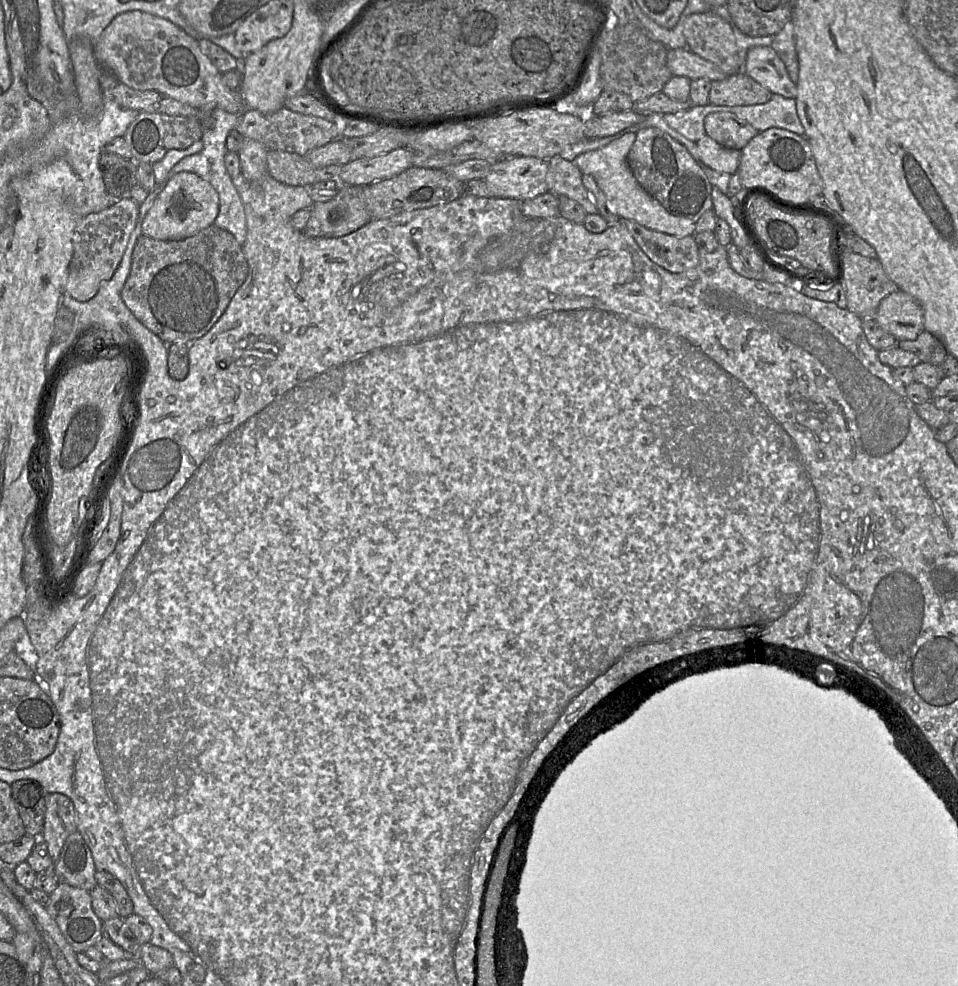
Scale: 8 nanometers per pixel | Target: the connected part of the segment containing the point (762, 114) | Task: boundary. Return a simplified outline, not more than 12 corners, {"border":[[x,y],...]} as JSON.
{"border":[[772,94],[764,104],[718,106],[758,132],[786,128],[785,116],[801,124],[795,99]]}

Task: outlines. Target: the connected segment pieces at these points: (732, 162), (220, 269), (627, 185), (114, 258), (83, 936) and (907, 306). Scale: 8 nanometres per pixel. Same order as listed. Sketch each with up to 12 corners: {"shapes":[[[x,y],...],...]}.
{"shapes":[[[708,136],[696,142],[700,160],[717,172],[735,174],[741,151]],[[214,224],[141,235],[121,298],[166,344],[219,320],[248,264]],[[626,133],[573,163],[613,212],[676,238],[695,223],[667,212],[637,182]],[[124,196],[80,219],[65,292],[85,302],[117,270],[139,219]],[[59,883],[46,909],[75,953],[102,937],[90,893]],[[898,290],[880,302],[877,324],[898,341],[924,330],[920,303]]]}

